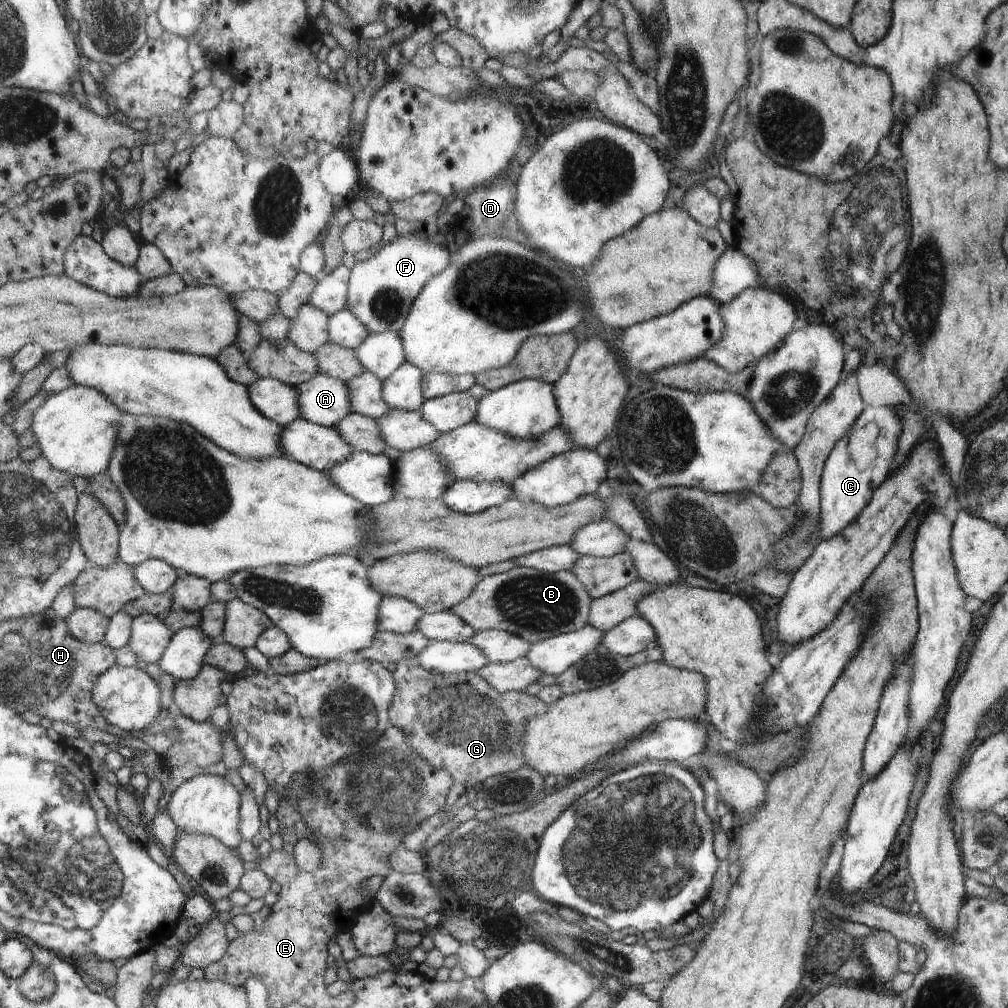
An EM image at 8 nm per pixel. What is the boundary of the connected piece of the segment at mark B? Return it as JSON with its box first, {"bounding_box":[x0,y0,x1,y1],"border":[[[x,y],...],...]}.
{"bounding_box":[451,566,593,643],"border":[[[518,566],[504,573],[489,575],[462,603],[451,609],[475,631],[506,630],[530,643],[575,632],[591,620],[593,599],[574,572],[541,572]]]}

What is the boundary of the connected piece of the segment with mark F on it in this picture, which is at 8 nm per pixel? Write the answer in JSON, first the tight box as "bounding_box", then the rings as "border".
{"bounding_box":[346,231,448,334],"border":[[[424,231],[419,236],[416,233],[398,236],[374,256],[357,262],[352,268],[346,309],[355,313],[371,334],[399,332],[424,286],[438,276],[440,270],[446,270],[448,258],[448,250],[432,243]]]}

